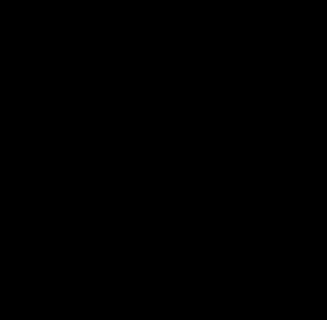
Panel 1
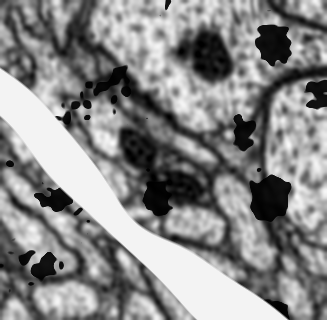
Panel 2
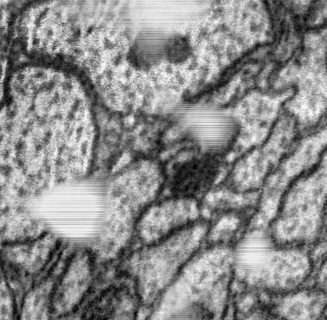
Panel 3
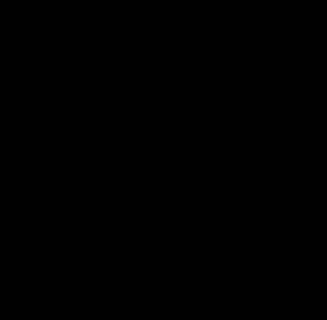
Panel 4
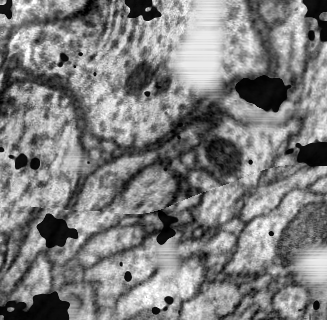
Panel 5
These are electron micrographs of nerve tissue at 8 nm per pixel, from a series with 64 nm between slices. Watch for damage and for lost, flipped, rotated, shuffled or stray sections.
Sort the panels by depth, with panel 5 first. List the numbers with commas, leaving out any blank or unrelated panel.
5, 3, 2

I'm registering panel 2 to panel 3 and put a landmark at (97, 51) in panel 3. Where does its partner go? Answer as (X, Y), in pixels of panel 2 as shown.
(260, 64)

